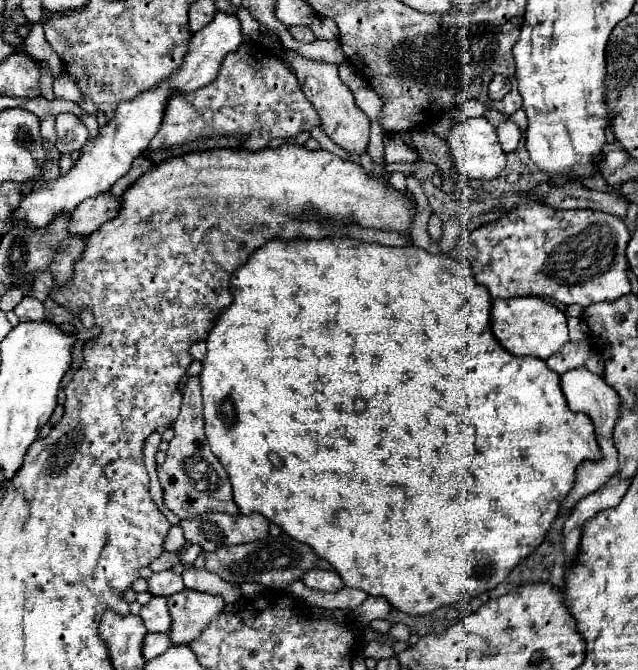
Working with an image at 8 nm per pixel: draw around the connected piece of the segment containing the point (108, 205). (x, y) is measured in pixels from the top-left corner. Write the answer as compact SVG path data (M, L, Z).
M98 194L96 198L88 198L80 202L80 206L68 218L68 232L72 236L90 236L104 222L114 218L120 210L120 200L106 194Z

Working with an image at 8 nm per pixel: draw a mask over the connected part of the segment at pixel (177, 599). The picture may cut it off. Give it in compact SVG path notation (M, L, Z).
M182 590L168 598L168 610L172 616L172 626L168 630L170 642L174 646L190 644L202 628L220 614L224 600L220 596Z

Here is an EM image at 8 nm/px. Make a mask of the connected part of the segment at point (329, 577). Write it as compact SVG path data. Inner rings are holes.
M320 568L308 570L308 574L304 574L302 582L306 586L314 588L314 590L324 590L324 592L336 592L336 590L340 590L344 586L342 578L336 572L332 572L332 570L320 570Z

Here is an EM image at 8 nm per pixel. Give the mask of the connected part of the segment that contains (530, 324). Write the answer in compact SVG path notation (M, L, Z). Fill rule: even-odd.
M536 296L494 300L490 312L490 330L500 346L514 356L536 356L546 360L568 342L566 314L554 304Z

